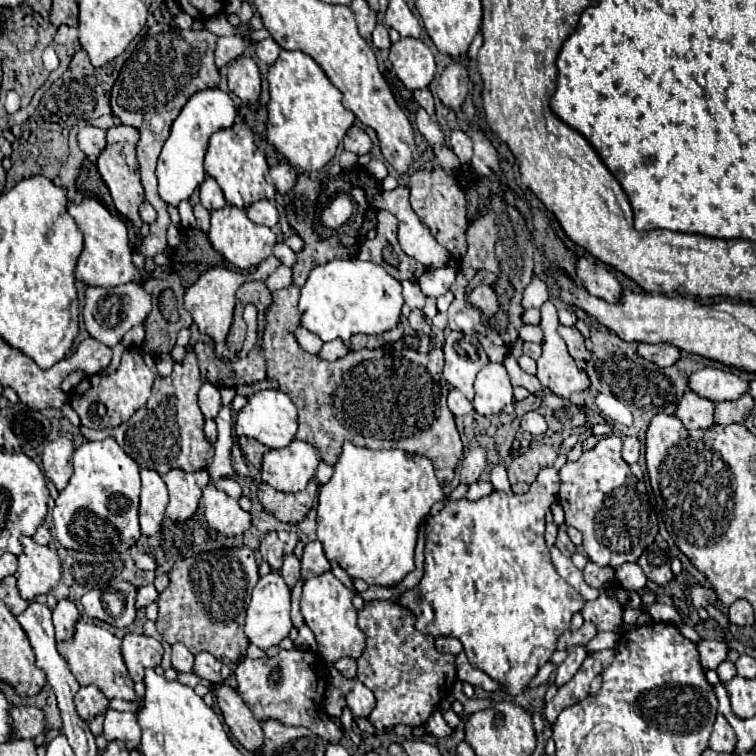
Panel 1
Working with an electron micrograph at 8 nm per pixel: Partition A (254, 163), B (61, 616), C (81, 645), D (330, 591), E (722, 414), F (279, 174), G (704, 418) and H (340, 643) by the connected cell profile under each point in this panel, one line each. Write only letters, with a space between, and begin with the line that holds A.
A
B
C
D H
E
F
G

